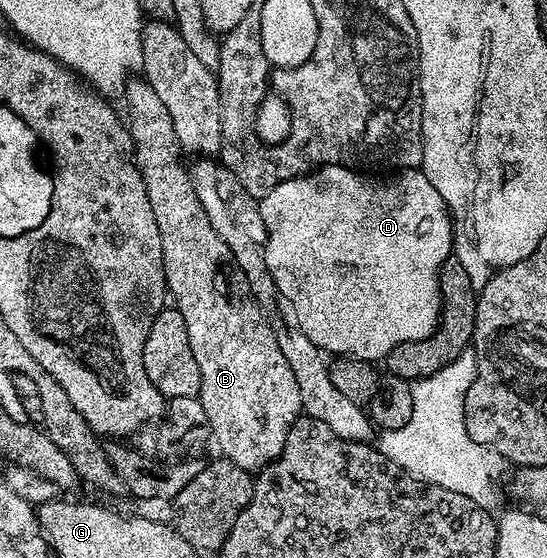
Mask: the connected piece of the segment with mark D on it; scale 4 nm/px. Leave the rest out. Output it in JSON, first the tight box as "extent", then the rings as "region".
{"extent":[259,164,454,362],"region":[[[327,164],[325,168],[318,168],[306,176],[295,176],[292,180],[274,186],[274,190],[267,192],[259,201],[259,206],[266,232],[266,266],[286,302],[290,302],[294,314],[298,314],[298,326],[304,331],[306,338],[310,338],[310,342],[314,342],[328,354],[380,362],[390,354],[390,350],[394,350],[394,346],[424,340],[431,332],[436,331],[436,326],[440,323],[440,268],[454,252],[454,225],[442,194],[434,190],[430,178],[426,178],[423,170],[400,170],[395,174],[385,175],[388,176],[385,180],[375,180],[372,176],[375,175],[343,168],[337,164]]]}

